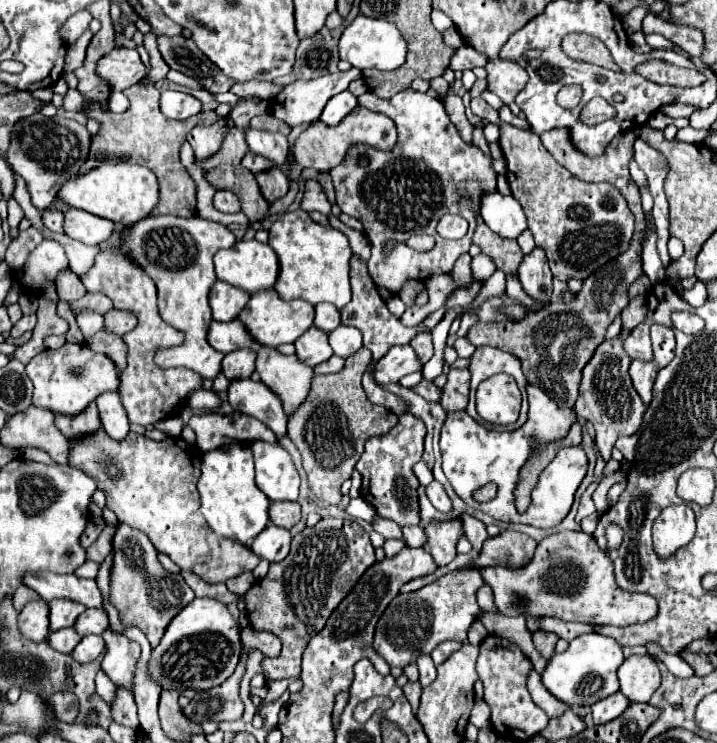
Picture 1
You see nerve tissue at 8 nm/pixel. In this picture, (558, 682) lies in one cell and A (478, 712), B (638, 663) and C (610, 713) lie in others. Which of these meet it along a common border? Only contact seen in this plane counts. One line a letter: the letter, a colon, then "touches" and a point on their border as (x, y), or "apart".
A: apart
B: touches (617, 675)
C: touches (602, 698)

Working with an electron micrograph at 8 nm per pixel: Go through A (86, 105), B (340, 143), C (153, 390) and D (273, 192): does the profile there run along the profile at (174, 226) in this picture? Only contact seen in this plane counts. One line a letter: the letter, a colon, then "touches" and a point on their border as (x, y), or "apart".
A: touches (173, 215)
B: apart
C: touches (159, 314)
D: apart

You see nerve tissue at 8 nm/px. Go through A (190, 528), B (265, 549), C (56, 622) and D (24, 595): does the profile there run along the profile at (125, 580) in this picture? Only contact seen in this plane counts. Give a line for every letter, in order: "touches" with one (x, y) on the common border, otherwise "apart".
A: touches (141, 532)
B: apart
C: apart
D: apart

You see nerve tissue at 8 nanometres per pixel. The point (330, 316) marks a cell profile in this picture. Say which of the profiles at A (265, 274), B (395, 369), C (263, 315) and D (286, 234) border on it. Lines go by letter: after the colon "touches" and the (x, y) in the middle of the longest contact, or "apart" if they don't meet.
A: apart
B: apart
C: touches (314, 315)
D: touches (330, 303)

